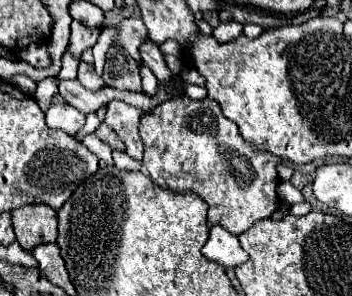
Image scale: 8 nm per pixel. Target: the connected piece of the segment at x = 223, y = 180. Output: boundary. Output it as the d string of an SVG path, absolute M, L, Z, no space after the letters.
M180 95L172 101L160 103L154 111L148 111L140 117L138 131L144 141L144 169L150 179L170 191L196 191L208 203L208 225L222 225L234 235L244 233L256 221L270 217L278 209L278 183L276 165L280 159L272 153L254 149L246 139L240 137L238 125L224 117L222 107L214 99L194 101L188 95Z

